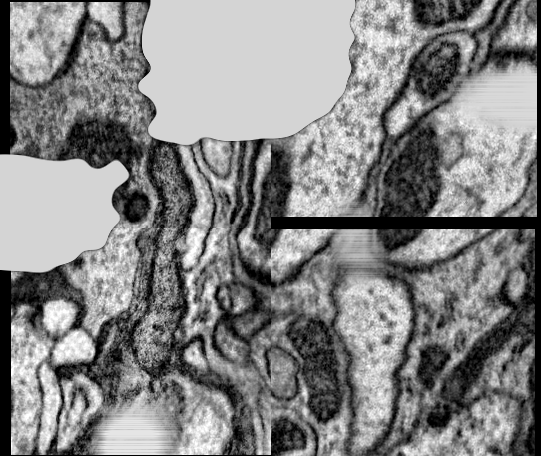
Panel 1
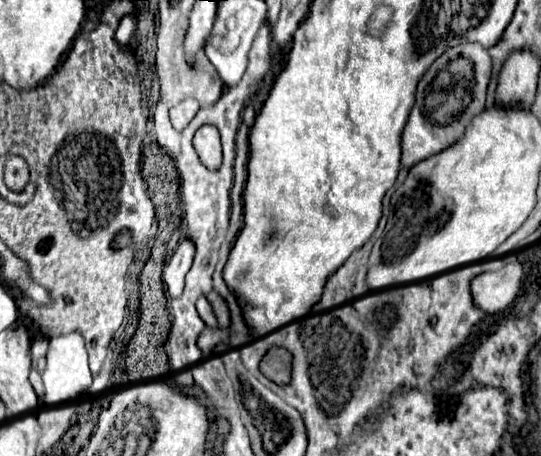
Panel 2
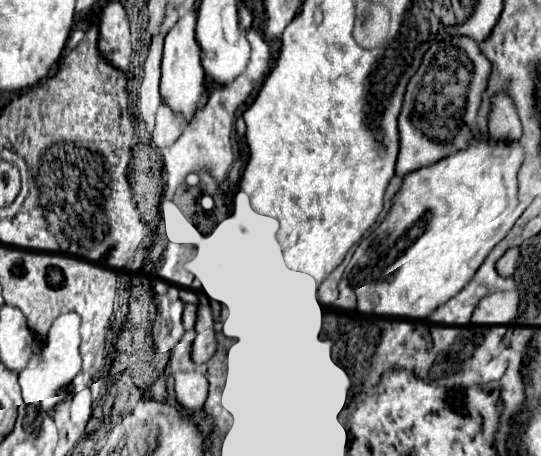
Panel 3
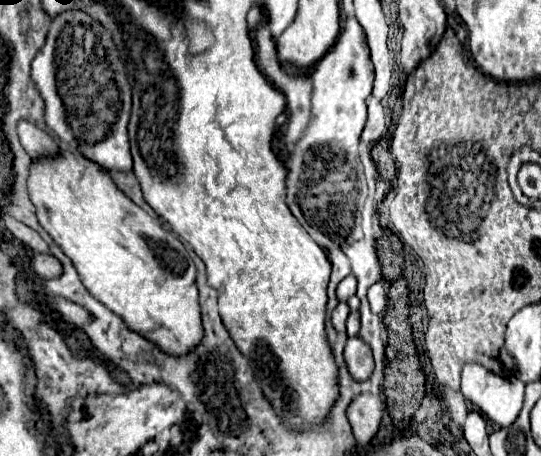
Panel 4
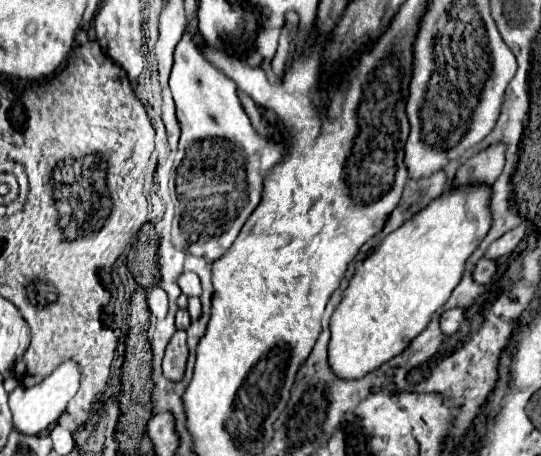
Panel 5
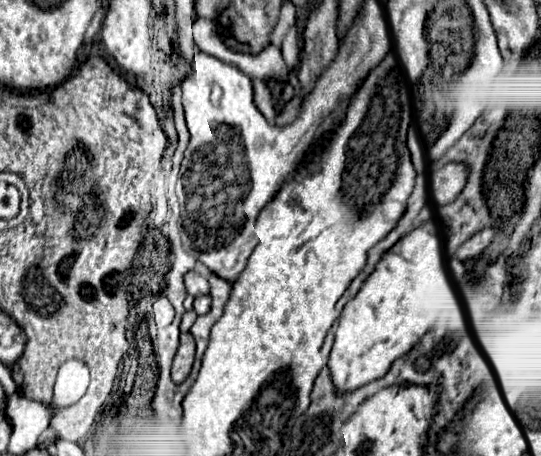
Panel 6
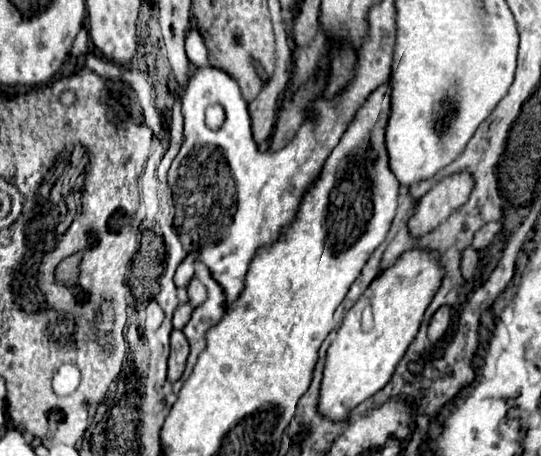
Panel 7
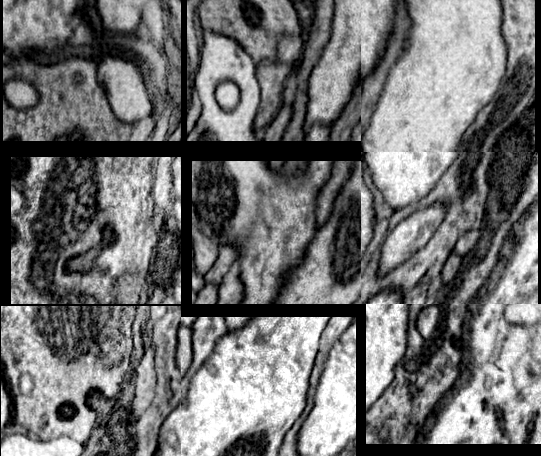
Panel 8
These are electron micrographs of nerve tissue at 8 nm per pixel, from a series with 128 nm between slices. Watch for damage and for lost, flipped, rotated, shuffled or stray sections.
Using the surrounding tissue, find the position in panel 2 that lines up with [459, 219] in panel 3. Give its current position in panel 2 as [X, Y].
[472, 218]

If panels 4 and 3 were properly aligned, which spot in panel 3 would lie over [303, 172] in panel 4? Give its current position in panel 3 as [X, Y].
[228, 185]

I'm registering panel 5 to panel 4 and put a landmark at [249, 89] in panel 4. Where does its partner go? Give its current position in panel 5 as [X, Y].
[291, 89]

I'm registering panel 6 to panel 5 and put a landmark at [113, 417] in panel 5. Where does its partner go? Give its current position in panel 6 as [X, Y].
[119, 424]

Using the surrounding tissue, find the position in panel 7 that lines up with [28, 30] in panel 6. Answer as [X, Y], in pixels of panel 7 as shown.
[19, 32]

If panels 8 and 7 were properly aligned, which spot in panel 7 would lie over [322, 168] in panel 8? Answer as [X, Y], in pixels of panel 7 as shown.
[307, 169]

